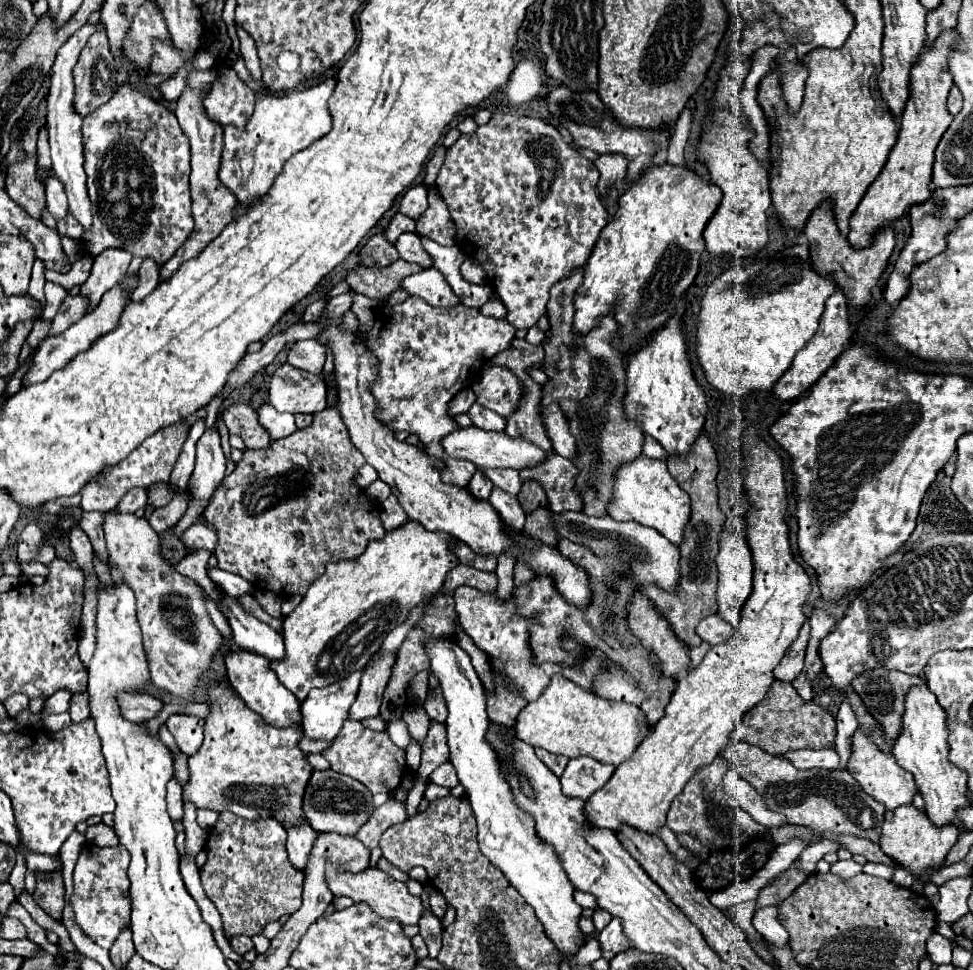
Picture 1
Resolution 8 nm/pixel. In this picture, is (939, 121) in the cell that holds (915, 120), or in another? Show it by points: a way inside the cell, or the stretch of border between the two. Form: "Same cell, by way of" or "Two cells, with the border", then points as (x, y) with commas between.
Same cell, by way of (927, 116)

